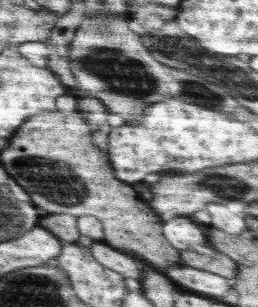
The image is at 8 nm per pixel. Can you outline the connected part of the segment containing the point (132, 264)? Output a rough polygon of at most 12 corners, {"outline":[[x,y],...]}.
{"outline":[[88,241],[92,256],[105,267],[137,280],[141,264],[101,241]]}

